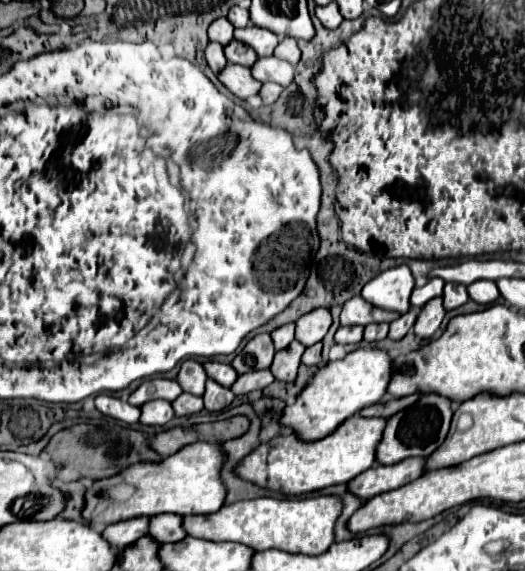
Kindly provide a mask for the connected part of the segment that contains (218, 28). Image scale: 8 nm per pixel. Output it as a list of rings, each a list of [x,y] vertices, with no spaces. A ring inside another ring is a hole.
[[[218,18],[210,24],[210,30],[208,30],[208,38],[212,42],[218,42],[222,46],[228,46],[232,40],[234,40],[234,26],[226,20],[226,18]]]

